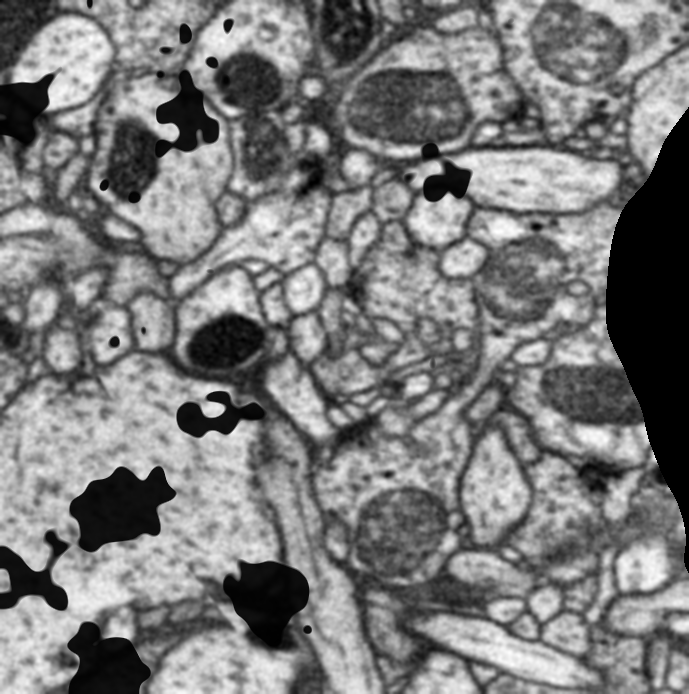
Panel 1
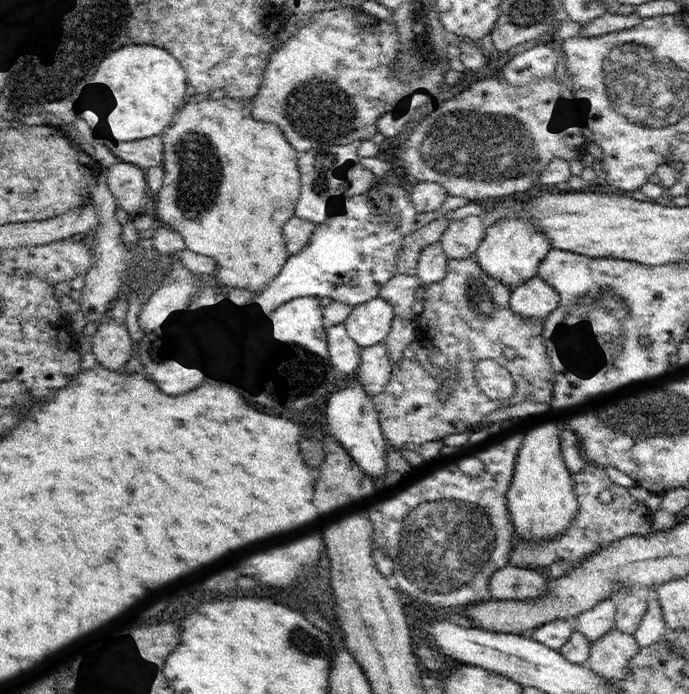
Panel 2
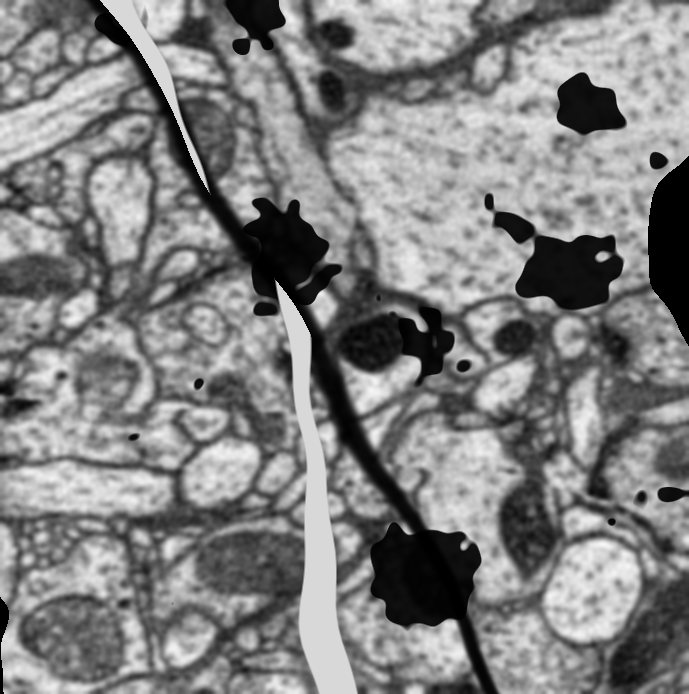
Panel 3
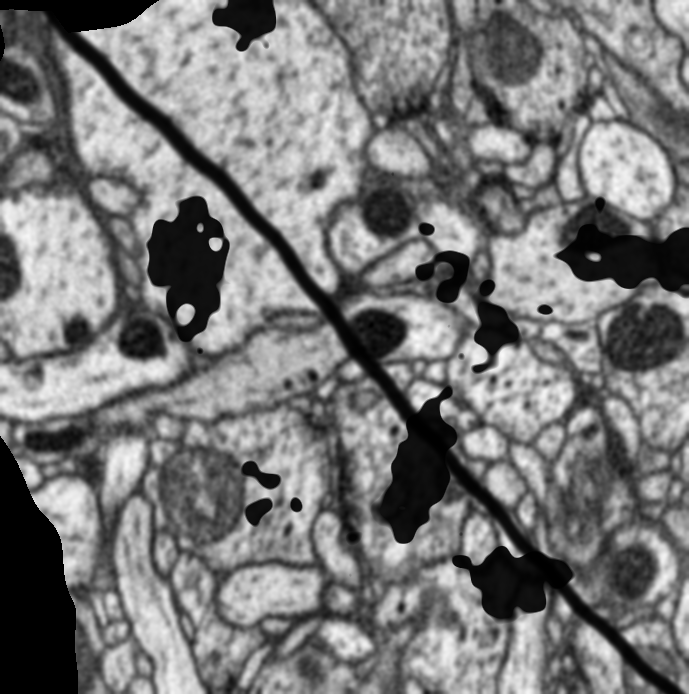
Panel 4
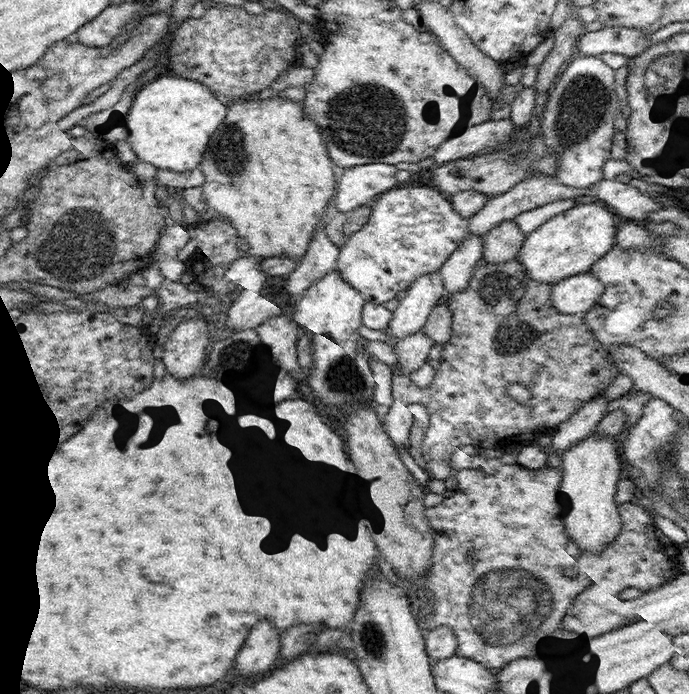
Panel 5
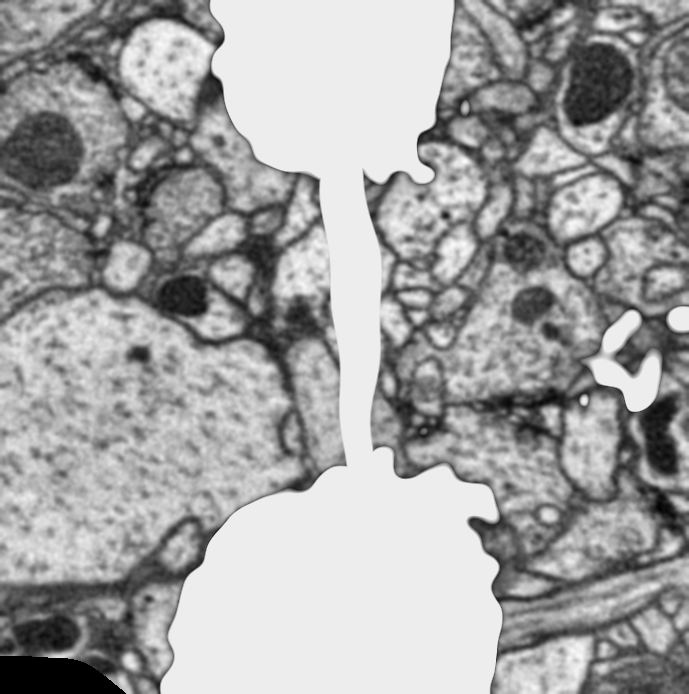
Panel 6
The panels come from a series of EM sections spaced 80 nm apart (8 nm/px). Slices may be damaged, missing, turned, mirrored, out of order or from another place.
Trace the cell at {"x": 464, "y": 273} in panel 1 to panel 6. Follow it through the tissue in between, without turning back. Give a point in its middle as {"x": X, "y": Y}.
{"x": 585, "y": 258}

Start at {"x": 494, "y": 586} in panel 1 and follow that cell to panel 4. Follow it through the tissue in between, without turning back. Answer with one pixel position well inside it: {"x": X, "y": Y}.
{"x": 164, "y": 554}

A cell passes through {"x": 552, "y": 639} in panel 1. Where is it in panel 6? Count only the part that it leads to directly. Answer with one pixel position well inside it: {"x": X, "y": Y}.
{"x": 657, "y": 633}

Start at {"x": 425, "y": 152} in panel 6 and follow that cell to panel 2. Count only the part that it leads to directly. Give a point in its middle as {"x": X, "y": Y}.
{"x": 349, "y": 259}

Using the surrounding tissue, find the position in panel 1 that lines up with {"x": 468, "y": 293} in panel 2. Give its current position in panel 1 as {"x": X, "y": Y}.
{"x": 402, "y": 251}

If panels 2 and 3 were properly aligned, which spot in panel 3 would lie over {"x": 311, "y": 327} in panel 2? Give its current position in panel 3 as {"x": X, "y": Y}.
{"x": 355, "y": 384}

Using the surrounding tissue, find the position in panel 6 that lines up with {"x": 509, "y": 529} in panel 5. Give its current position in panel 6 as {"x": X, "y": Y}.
{"x": 487, "y": 468}

